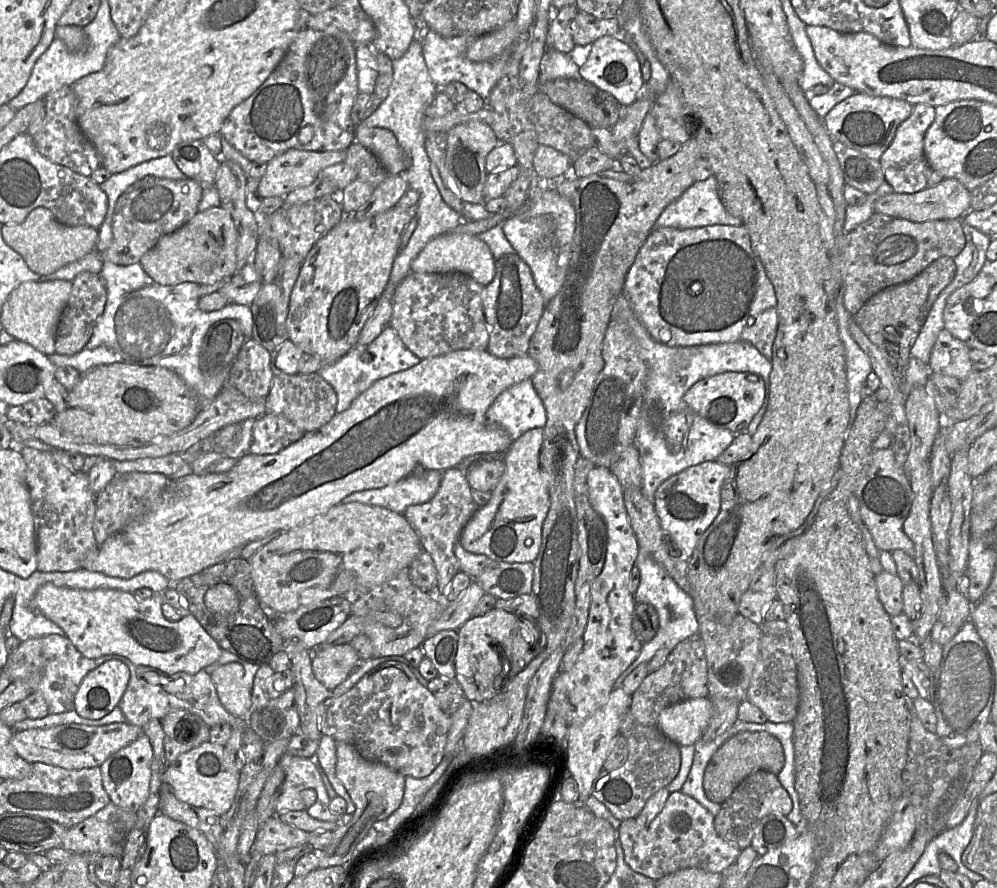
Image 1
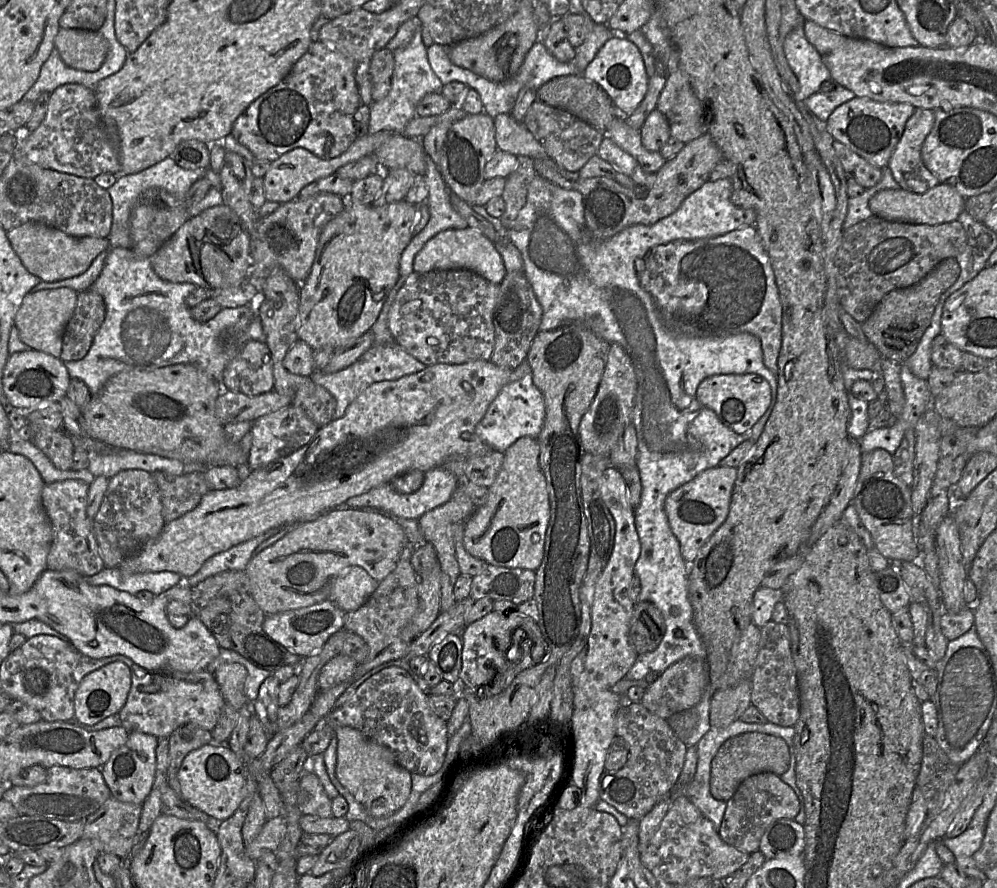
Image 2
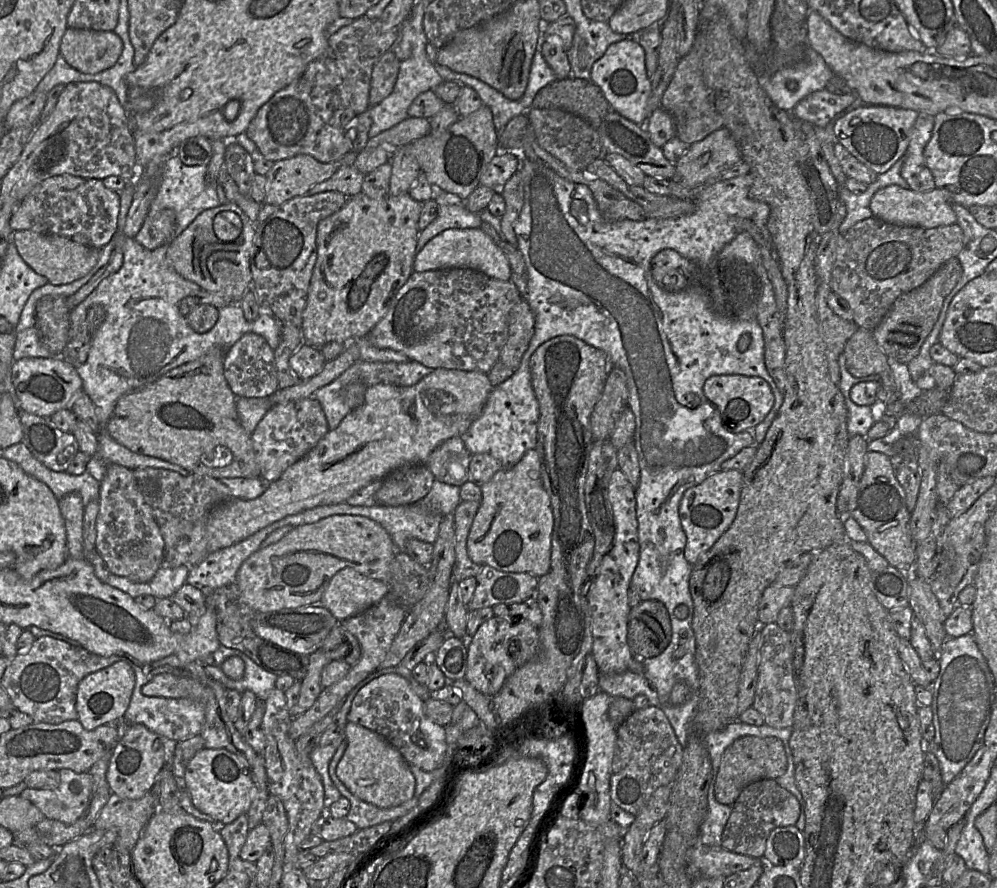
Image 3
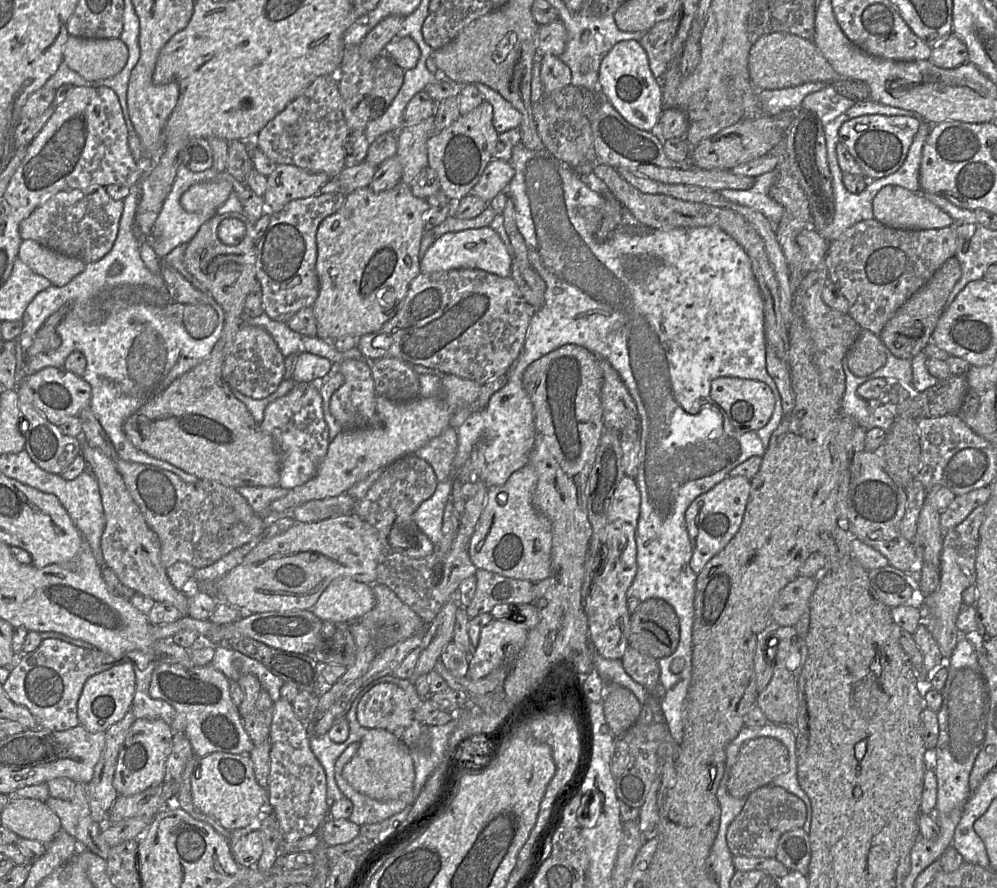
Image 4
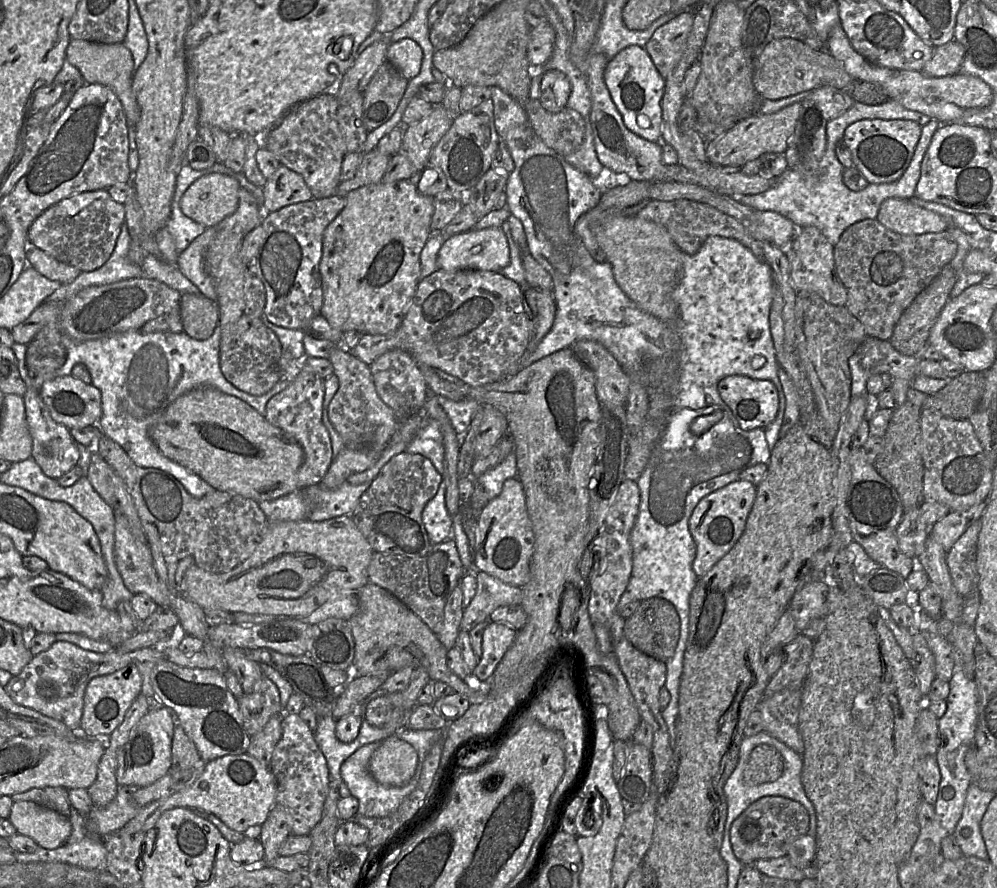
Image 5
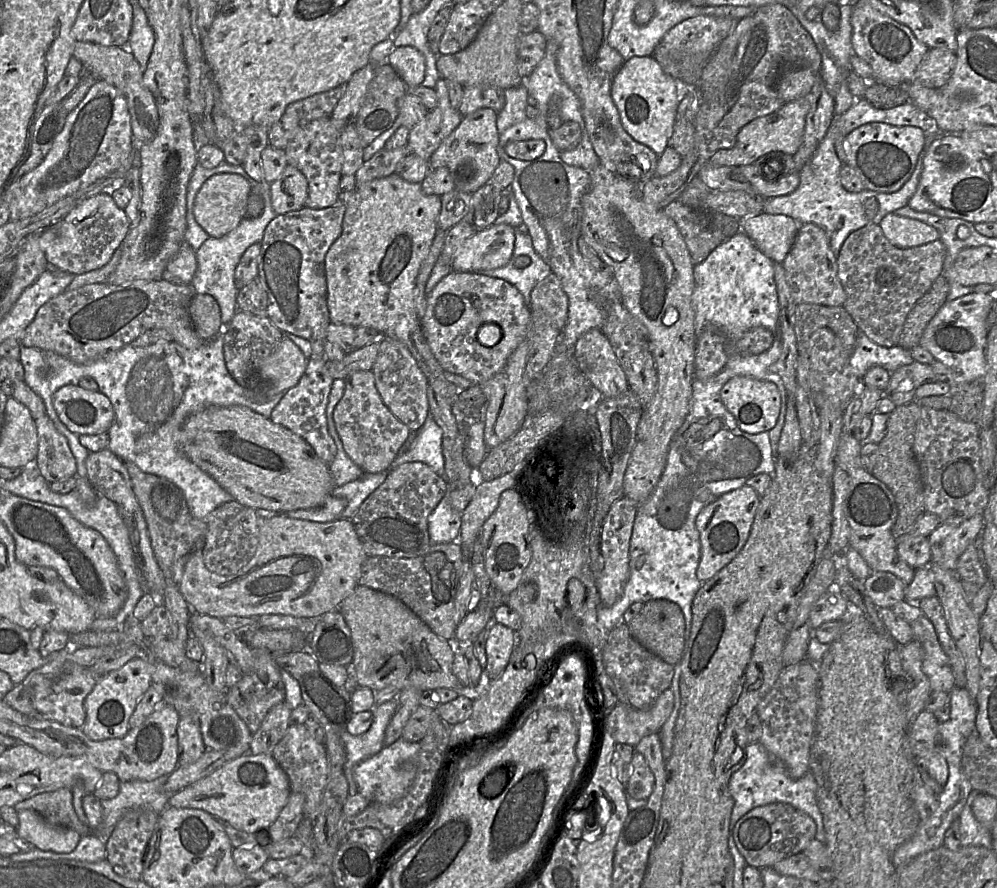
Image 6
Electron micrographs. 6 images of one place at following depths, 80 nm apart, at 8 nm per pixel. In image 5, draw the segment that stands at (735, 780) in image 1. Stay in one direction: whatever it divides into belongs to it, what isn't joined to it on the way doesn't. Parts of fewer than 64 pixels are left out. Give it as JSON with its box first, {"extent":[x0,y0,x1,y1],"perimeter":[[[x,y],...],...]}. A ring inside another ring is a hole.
{"extent":[743,744,784,786],"perimeter":[[[759,744],[749,756],[743,779],[748,786],[771,783],[782,776],[784,769],[784,758],[776,748]]]}

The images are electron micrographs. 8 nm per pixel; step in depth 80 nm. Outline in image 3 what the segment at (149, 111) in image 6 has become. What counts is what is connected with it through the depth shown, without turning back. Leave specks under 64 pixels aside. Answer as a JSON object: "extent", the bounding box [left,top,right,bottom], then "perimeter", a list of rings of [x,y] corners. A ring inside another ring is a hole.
{"extent":[59,28,123,74],"perimeter":[[[67,28],[59,54],[73,69],[84,74],[97,74],[115,65],[123,43],[113,31]]]}

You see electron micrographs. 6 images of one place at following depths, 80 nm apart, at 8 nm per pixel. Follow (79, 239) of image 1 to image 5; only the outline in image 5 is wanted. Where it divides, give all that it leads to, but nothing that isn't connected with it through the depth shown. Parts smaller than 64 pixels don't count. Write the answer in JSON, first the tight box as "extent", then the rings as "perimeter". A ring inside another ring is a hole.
{"extent":[26,244,81,285],"perimeter":[[[31,244],[26,249],[26,261],[40,274],[62,285],[71,283],[81,273],[78,268],[58,261]]]}

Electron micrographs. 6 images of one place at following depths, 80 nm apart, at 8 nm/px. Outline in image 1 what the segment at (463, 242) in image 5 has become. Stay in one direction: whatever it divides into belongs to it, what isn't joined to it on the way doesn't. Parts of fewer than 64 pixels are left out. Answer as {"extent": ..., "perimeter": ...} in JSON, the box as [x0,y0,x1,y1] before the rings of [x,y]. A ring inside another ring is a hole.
{"extent":[412,233,495,286],"perimeter":[[[444,233],[430,240],[412,261],[412,273],[459,272],[473,278],[482,286],[488,285],[495,275],[495,258],[488,245],[477,235]]]}

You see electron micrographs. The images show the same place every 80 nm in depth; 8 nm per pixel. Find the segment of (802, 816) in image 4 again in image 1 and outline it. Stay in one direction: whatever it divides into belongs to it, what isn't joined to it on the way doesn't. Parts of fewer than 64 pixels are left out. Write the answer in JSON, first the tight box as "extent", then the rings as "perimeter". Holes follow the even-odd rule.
{"extent":[714,771,792,849],"perimeter":[[[757,771],[745,778],[733,791],[731,796],[721,804],[721,810],[714,819],[714,825],[718,835],[729,843],[744,849],[751,846],[755,828],[759,821],[770,814],[787,816],[792,810],[792,799],[786,789],[780,783],[775,774],[766,771]]]}

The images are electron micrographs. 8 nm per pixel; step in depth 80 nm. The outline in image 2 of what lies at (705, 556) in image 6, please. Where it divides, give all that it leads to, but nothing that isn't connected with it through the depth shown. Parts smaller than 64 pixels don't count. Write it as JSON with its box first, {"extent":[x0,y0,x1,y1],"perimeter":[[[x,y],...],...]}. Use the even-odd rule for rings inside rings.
{"extent":[664,465,736,563],"perimeter":[[[718,465],[704,470],[667,496],[664,505],[665,512],[687,563],[693,562],[700,548],[726,520],[736,477],[735,467]]]}

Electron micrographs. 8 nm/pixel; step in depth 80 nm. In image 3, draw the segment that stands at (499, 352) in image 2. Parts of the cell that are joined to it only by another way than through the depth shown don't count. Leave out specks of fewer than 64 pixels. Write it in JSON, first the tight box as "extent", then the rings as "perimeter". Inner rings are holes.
{"extent":[488,297,535,388],"perimeter":[[[523,297],[509,315],[508,338],[500,351],[499,358],[488,373],[495,388],[508,379],[519,367],[534,334],[535,317]]]}

